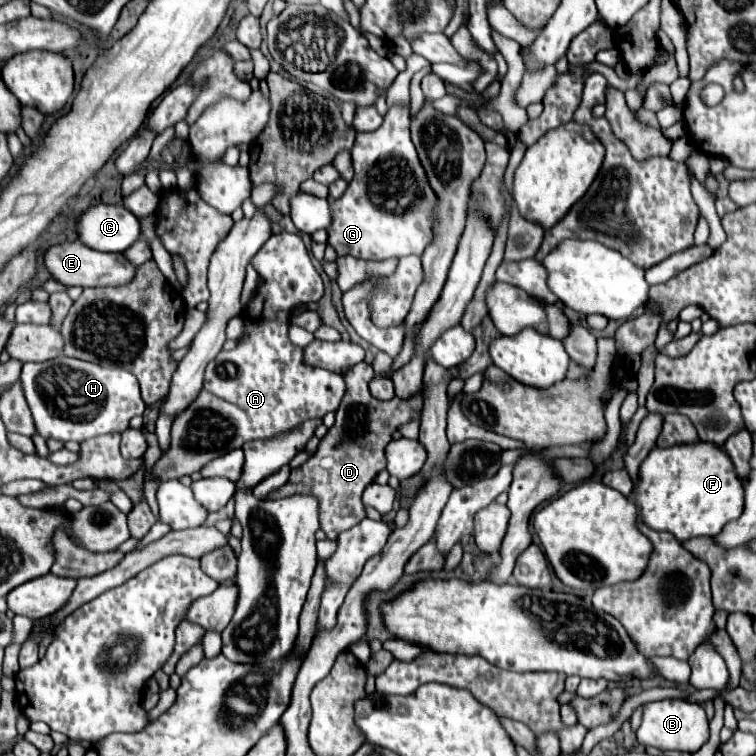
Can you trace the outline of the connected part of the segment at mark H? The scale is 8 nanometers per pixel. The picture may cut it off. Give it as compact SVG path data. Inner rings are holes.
M55 357L43 363L25 363L21 371L21 383L25 391L25 399L33 413L35 429L45 439L59 439L59 441L85 441L97 435L125 431L129 427L131 417L143 415L145 403L139 395L139 385L135 383L135 375L123 371L121 367L99 367L95 363L87 363L81 359L71 357Z

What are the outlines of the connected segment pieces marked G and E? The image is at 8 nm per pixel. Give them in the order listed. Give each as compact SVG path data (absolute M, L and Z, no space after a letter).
M391 107L383 119L383 125L371 133L357 133L355 145L351 149L355 177L343 197L333 199L327 197L331 207L331 225L327 227L327 245L335 249L337 255L351 255L355 259L371 259L383 261L389 257L405 257L405 255L421 255L431 241L433 229L433 205L435 193L431 191L425 171L417 159L417 151L411 143L409 135L409 109L407 107Z
M65 241L59 245L51 245L43 255L43 263L45 263L47 271L51 273L51 277L65 287L73 287L73 285L79 285L79 287L123 285L123 283L133 279L133 271L135 271L135 267L123 255L95 251L87 245L83 245L81 241Z

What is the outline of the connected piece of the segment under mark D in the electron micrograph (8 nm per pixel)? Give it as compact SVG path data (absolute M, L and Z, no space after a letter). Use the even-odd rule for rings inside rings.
M367 363L351 367L351 371L343 375L343 379L347 383L347 391L343 403L335 411L335 425L321 439L315 455L311 455L311 459L305 461L301 467L291 469L287 487L281 487L271 497L277 499L295 493L315 495L319 499L321 529L327 533L327 539L337 539L341 531L347 531L347 527L353 527L361 519L365 519L361 495L365 487L373 483L377 473L383 471L387 465L385 447L391 441L391 433L399 425L417 419L421 411L421 395L409 401L393 397L387 403L379 403L375 397L371 397L369 381L373 379L373 367Z

